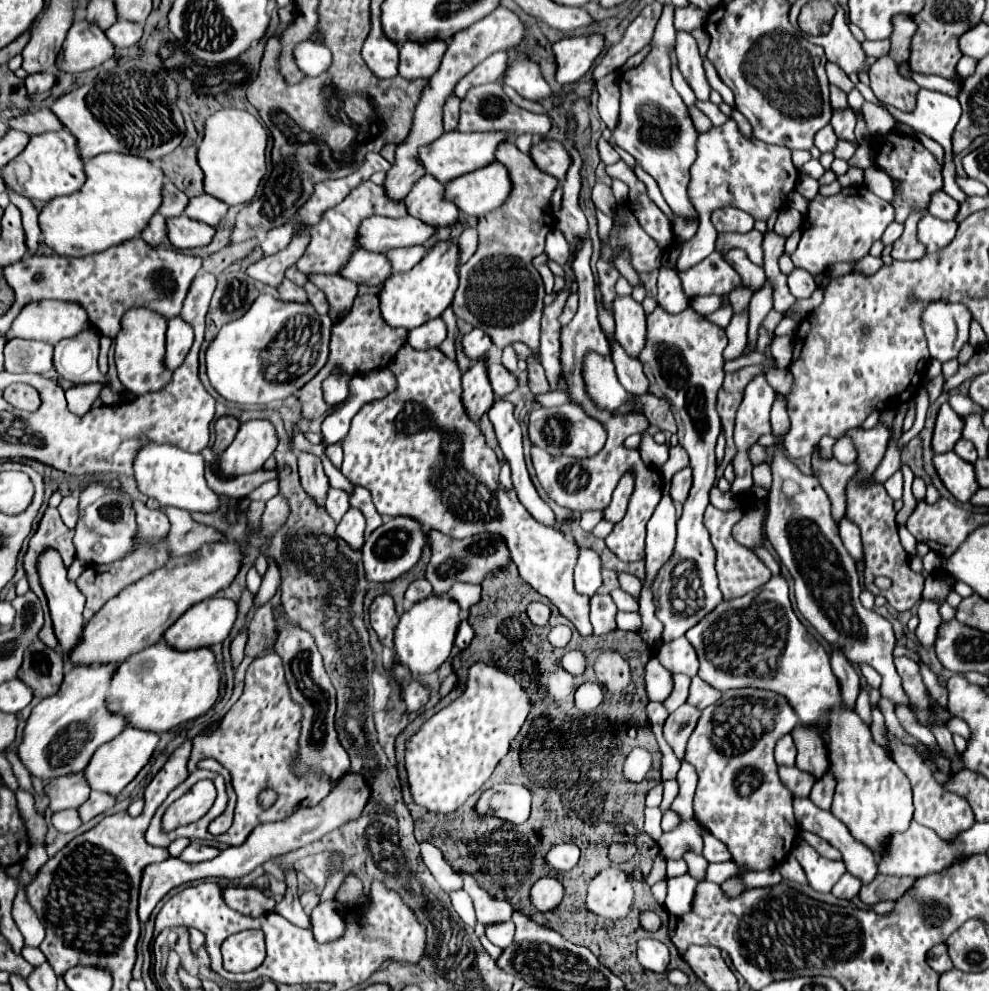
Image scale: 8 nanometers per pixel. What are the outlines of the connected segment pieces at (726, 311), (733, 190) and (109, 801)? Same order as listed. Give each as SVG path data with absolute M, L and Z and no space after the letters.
M721 295L721 301L723 301L723 305L715 313L706 315L705 318L713 321L719 327L727 327L729 321L731 321L731 315L733 315L733 309L731 309L731 303L729 303L729 295Z
M729 119L721 127L713 127L699 135L697 159L691 165L689 197L699 213L699 226L693 239L683 243L677 259L677 269L697 265L703 257L715 250L717 231L710 224L710 215L717 207L737 207L751 213L753 219L767 221L775 211L787 203L787 193L797 185L799 171L791 161L791 151L781 145L767 145L755 137L745 137L737 123Z
M93 791L91 797L85 801L83 807L79 807L79 817L83 823L91 821L95 815L99 813L105 813L107 809L111 809L115 805L115 797L107 795L107 793L99 793L99 791Z

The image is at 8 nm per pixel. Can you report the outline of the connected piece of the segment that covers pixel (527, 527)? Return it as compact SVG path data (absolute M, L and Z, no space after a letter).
M403 345L389 369L395 373L397 389L391 393L391 397L383 397L383 401L371 401L371 405L363 405L363 409L359 409L359 413L353 417L347 437L341 441L345 451L341 473L353 485L361 485L371 491L373 503L381 515L409 515L423 521L425 527L455 539L471 537L481 531L503 535L523 581L527 581L539 595L547 597L559 609L559 613L579 629L581 635L591 635L593 628L589 621L589 597L583 597L575 591L572 579L575 557L579 557L579 545L571 535L565 535L557 529L547 529L547 525L539 525L539 521L535 521L531 513L523 509L521 501L515 497L515 491L507 491L499 483L499 459L495 451L487 447L479 425L471 421L463 409L459 365L455 365L455 361L439 349L417 351L409 345Z

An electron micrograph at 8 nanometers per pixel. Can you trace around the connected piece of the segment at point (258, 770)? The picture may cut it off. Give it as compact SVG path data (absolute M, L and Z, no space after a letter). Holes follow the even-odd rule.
M267 653L263 657L253 659L253 663L247 669L245 691L237 699L237 703L223 715L221 727L209 737L197 735L193 739L193 751L191 751L191 759L187 765L189 776L185 782L169 793L169 797L167 797L167 801L163 801L163 805L159 805L159 809L155 811L155 817L151 819L151 825L145 833L145 841L151 845L157 845L157 847L169 847L169 843L177 837L189 837L189 839L199 837L199 839L207 839L207 841L217 839L227 845L241 845L259 823L279 821L279 819L289 817L299 807L317 805L331 791L331 783L327 781L327 777L315 777L315 773L307 773L307 777L295 777L295 773L291 773L291 761L295 761L295 745L299 745L301 718L302 707L291 699L281 657L277 653ZM203 757L217 759L229 771L231 785L237 793L233 825L229 827L227 833L223 833L219 837L213 837L208 831L208 826L225 809L225 803L227 803L225 781L217 773L197 767L197 761L201 761ZM201 779L211 779L217 787L217 799L215 799L213 807L199 821L191 823L187 827L177 827L175 831L163 833L161 831L163 811ZM263 789L271 789L277 793L277 799L271 807L261 807L261 803L259 803L259 795Z

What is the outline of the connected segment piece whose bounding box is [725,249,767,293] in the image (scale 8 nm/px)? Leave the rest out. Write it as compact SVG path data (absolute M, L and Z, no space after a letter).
M733 249L733 251L729 251L729 253L725 255L725 259L727 259L727 263L731 263L733 269L741 275L743 287L747 287L747 289L753 291L753 293L763 287L763 283L765 283L765 279L767 279L763 267L751 263L743 251Z

